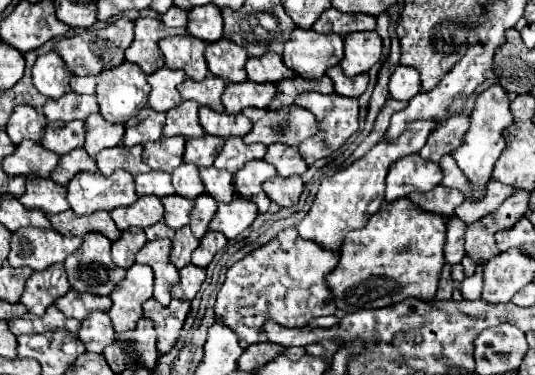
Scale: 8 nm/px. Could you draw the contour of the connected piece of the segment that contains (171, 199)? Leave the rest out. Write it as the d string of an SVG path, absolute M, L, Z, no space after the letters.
M174 194L174 196L164 196L162 198L164 204L164 222L178 230L182 226L190 224L190 210L192 210L192 202Z

